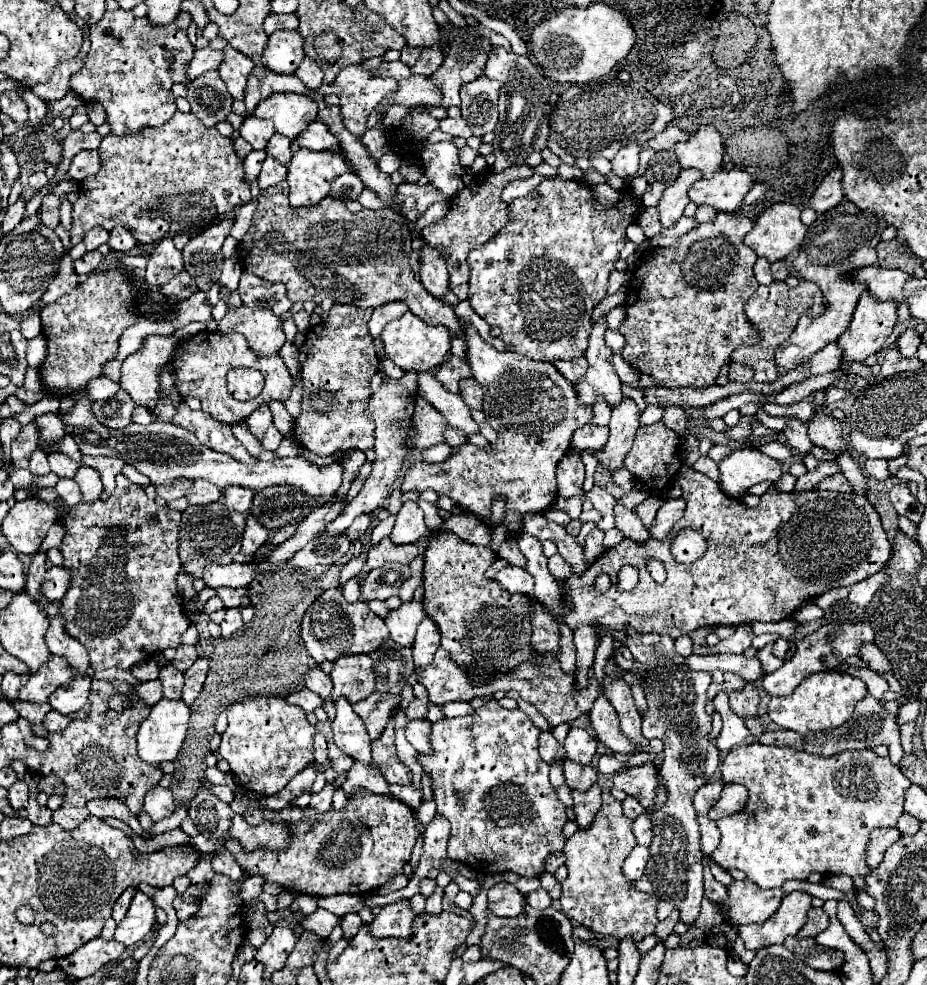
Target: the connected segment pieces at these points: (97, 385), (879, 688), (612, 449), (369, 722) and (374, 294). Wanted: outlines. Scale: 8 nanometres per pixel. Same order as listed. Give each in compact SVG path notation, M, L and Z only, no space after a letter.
M100 376L100 378L90 380L86 390L88 390L88 396L92 396L92 400L108 400L110 396L114 396L120 390L120 386L116 382L112 382L110 378Z
M844 662L838 666L838 670L842 670L842 672L850 672L852 676L860 678L862 682L866 682L866 686L868 686L868 694L874 696L876 700L880 700L882 694L888 690L888 682L886 682L884 678L880 678L880 676L878 676L876 672L872 672L872 670L866 670L866 668L850 668L850 666L846 666Z
M624 396L622 402L612 410L612 420L608 426L610 438L606 442L604 452L598 452L596 458L602 466L614 470L622 466L622 460L628 454L628 448L632 448L632 440L640 426L640 410L636 402Z
M372 692L368 698L354 704L354 712L364 720L366 730L372 740L382 734L384 726L388 724L390 716L400 706L400 702L402 702L400 694Z
M280 182L258 196L258 208L256 214L252 216L252 226L240 242L244 270L268 282L282 282L292 302L312 300L320 304L324 298L330 298L332 302L356 304L360 308L368 306L376 308L392 300L404 300L410 306L410 312L414 312L424 322L434 326L444 324L454 334L464 336L464 326L462 320L456 316L454 306L444 300L436 300L436 296L432 296L414 278L414 270L408 264L408 256L412 252L410 246L412 234L408 222L400 214L386 208L384 210L364 208L358 214L352 214L344 204L340 204L330 196L326 196L320 204L312 208L292 208L288 204L288 191L288 183Z

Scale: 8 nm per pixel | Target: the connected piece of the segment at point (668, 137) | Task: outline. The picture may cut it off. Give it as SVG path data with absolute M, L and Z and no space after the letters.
M672 126L668 130L664 130L660 136L654 136L652 140L646 142L646 148L654 148L654 150L672 150L674 144L688 140L688 132Z

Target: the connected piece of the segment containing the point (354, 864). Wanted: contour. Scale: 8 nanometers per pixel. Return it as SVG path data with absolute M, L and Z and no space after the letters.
M356 788L342 810L330 808L328 812L318 812L310 806L300 808L290 804L282 810L248 808L244 810L244 818L250 826L256 826L266 818L292 822L294 842L284 852L248 852L238 840L224 842L224 848L232 852L238 866L250 876L262 876L264 882L274 882L294 894L332 896L374 892L394 876L402 874L402 866L408 862L416 842L412 810L402 800L374 794L366 788Z

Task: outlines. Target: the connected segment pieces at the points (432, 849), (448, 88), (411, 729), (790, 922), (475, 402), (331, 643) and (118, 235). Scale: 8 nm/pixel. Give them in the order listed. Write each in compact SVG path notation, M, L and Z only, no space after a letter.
M436 814L432 818L432 822L426 826L426 832L424 832L424 852L422 852L418 870L412 874L410 880L416 880L416 884L422 884L422 880L426 878L430 868L438 868L440 870L440 860L448 856L446 854L448 836L450 836L448 820L444 820L440 814Z
M468 34L466 40L464 36L458 36L452 40L446 58L438 72L430 76L430 80L440 88L442 96L442 108L458 106L460 104L460 86L464 82L470 82L478 78L484 72L486 64L486 52L492 48L488 38L480 38L474 34Z
M410 720L406 724L406 738L420 754L428 756L428 752L432 752L430 722L428 720Z
M796 890L784 896L780 908L764 924L746 924L740 928L744 946L748 950L758 950L772 944L782 944L786 936L794 936L808 920L808 910L812 908L812 896L808 892Z
M464 380L460 394L470 410L482 410L482 396L484 394L482 394L482 388L476 380Z
M340 588L324 590L312 606L306 610L300 626L300 638L308 650L308 654L322 664L324 660L334 662L344 654L370 654L374 652L384 638L388 638L388 628L380 616L376 616L366 602L358 600L348 604L342 596Z
M116 226L116 228L110 232L108 246L110 246L112 250L116 250L116 252L128 252L128 250L132 250L132 248L136 246L136 240L134 240L134 236L132 236L126 228Z

